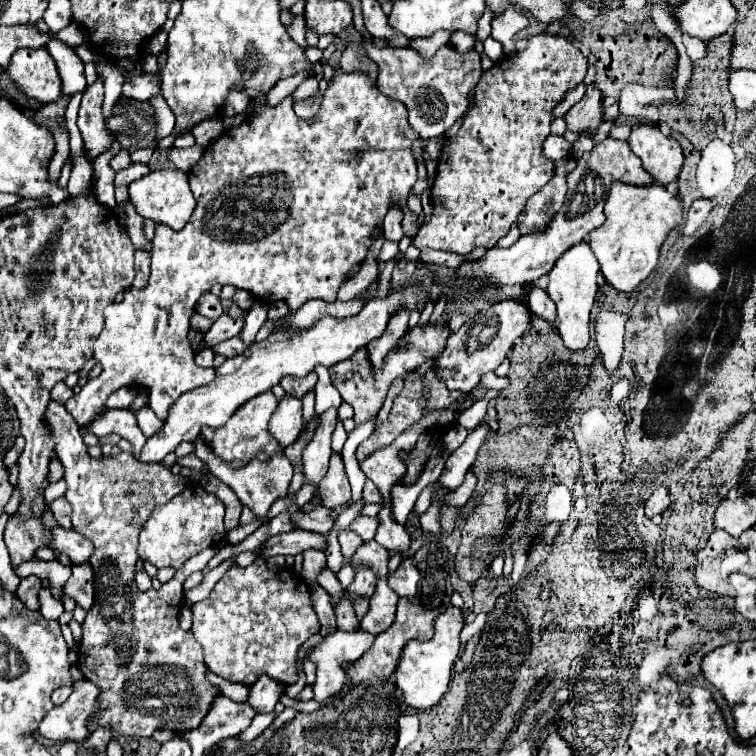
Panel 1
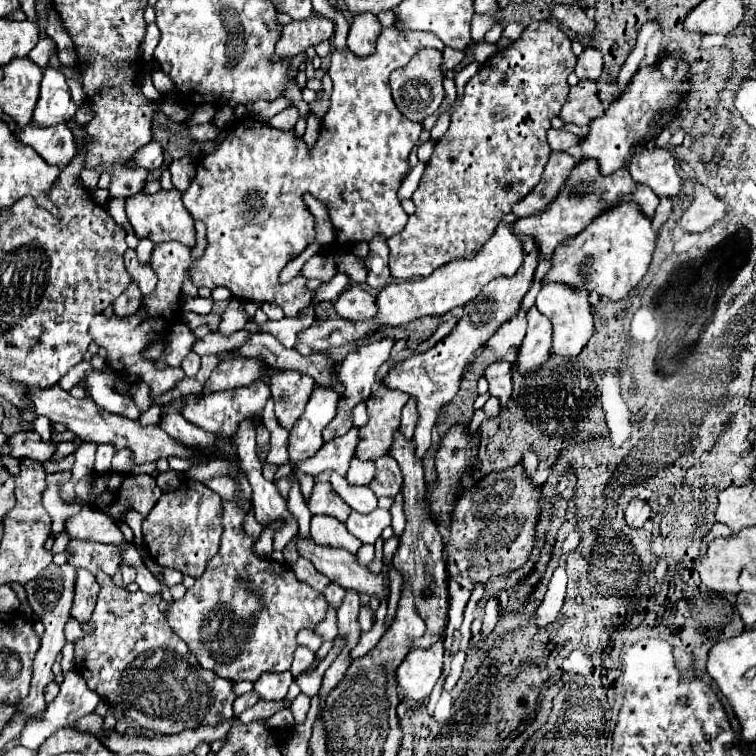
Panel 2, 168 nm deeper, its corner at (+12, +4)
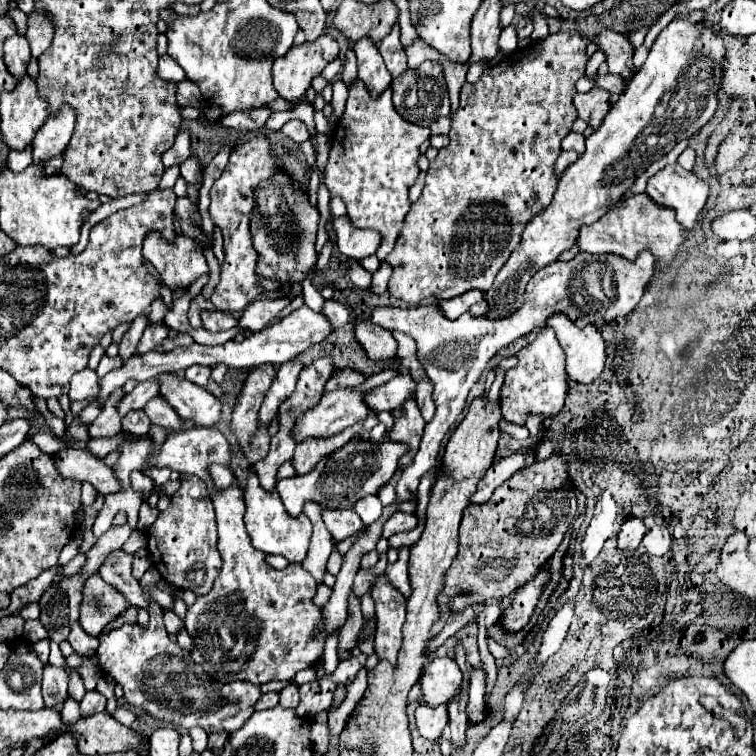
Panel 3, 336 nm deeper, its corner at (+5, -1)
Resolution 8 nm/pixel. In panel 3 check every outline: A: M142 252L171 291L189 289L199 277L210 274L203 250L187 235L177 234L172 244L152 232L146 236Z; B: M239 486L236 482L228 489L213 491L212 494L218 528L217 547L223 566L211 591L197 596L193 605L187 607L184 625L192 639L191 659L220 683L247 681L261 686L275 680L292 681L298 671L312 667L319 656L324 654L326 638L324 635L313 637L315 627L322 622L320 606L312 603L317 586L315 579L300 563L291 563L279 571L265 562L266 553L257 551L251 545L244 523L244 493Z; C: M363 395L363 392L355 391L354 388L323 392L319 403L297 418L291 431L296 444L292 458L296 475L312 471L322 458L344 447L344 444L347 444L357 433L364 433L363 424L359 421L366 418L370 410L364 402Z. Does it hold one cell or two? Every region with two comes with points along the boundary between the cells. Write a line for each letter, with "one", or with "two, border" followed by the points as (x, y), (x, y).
A: one
B: one
C: two, border (358, 422), (332, 436), (309, 437), (296, 444)

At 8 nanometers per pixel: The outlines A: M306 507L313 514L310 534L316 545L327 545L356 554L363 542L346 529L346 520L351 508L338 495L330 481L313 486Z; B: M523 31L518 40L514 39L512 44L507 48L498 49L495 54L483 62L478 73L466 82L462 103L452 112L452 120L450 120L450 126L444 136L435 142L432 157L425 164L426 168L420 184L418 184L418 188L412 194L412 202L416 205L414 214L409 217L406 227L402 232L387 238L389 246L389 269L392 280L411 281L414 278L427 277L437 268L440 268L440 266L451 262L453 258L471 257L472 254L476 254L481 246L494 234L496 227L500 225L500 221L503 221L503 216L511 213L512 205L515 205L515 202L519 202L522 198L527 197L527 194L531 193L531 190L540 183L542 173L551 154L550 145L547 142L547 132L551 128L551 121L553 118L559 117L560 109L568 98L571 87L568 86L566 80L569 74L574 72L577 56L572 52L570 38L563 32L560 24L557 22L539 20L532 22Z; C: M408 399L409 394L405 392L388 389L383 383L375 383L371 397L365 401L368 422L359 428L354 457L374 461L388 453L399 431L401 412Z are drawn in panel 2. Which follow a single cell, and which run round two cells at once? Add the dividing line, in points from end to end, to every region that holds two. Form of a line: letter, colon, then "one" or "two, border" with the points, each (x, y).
A: two, border (313, 515), (327, 514), (345, 522)
B: one
C: one

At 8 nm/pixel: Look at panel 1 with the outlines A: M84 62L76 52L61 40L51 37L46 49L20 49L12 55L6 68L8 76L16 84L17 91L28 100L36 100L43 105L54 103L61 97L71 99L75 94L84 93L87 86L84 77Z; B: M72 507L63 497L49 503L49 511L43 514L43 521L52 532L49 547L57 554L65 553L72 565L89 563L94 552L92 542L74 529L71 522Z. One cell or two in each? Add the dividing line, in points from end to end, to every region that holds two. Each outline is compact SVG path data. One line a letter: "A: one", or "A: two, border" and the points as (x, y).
A: two, border (46, 48), (55, 63), (56, 73), (60, 80), (61, 96)
B: two, border (49, 511), (59, 525), (66, 529), (73, 529)

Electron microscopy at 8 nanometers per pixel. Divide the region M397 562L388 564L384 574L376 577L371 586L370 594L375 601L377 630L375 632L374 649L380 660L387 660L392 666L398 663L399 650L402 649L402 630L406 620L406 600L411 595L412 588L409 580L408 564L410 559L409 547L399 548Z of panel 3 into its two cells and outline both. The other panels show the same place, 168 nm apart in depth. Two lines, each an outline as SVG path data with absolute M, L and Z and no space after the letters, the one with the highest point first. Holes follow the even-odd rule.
M409 547L399 548L399 557L397 562L388 564L384 575L387 578L388 583L391 584L396 591L399 591L405 600L408 600L408 596L411 595L412 588L409 580L408 564L410 559Z
M384 574L376 578L370 589L370 594L375 601L377 622L374 652L380 660L387 660L392 666L396 666L399 650L402 649L406 600L388 583Z

